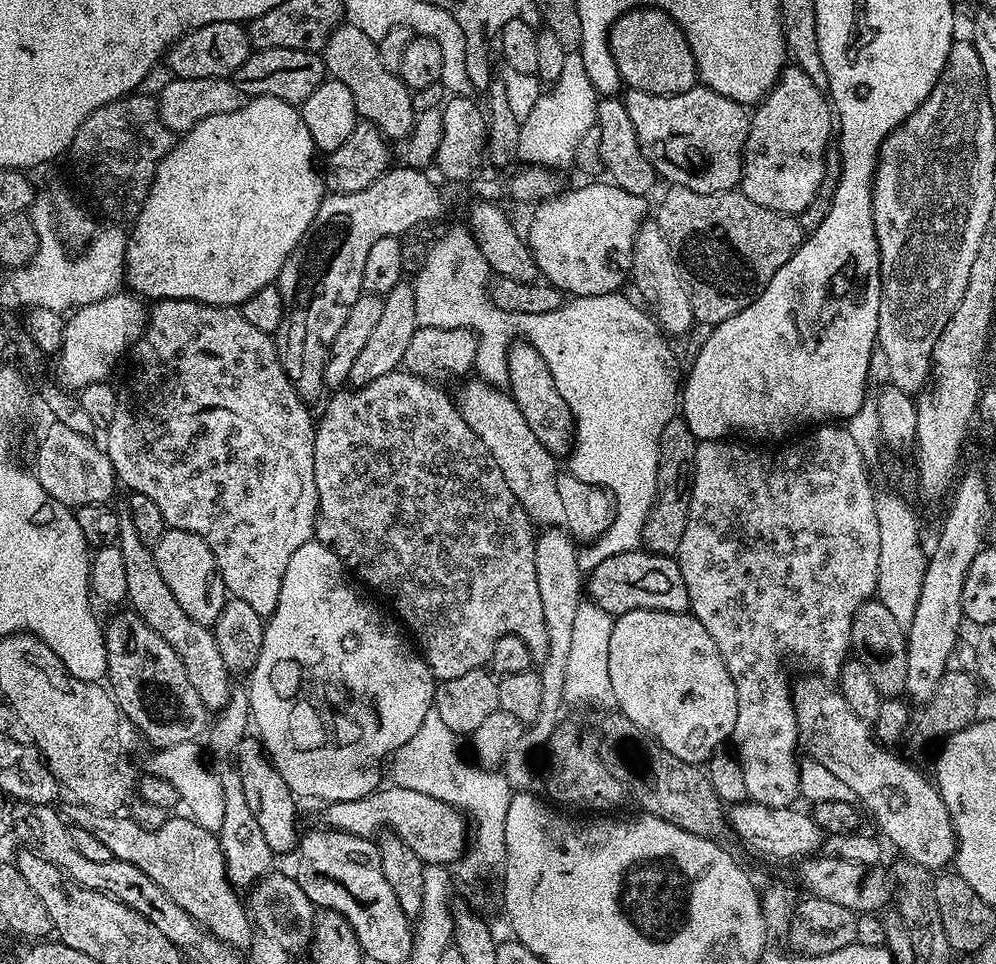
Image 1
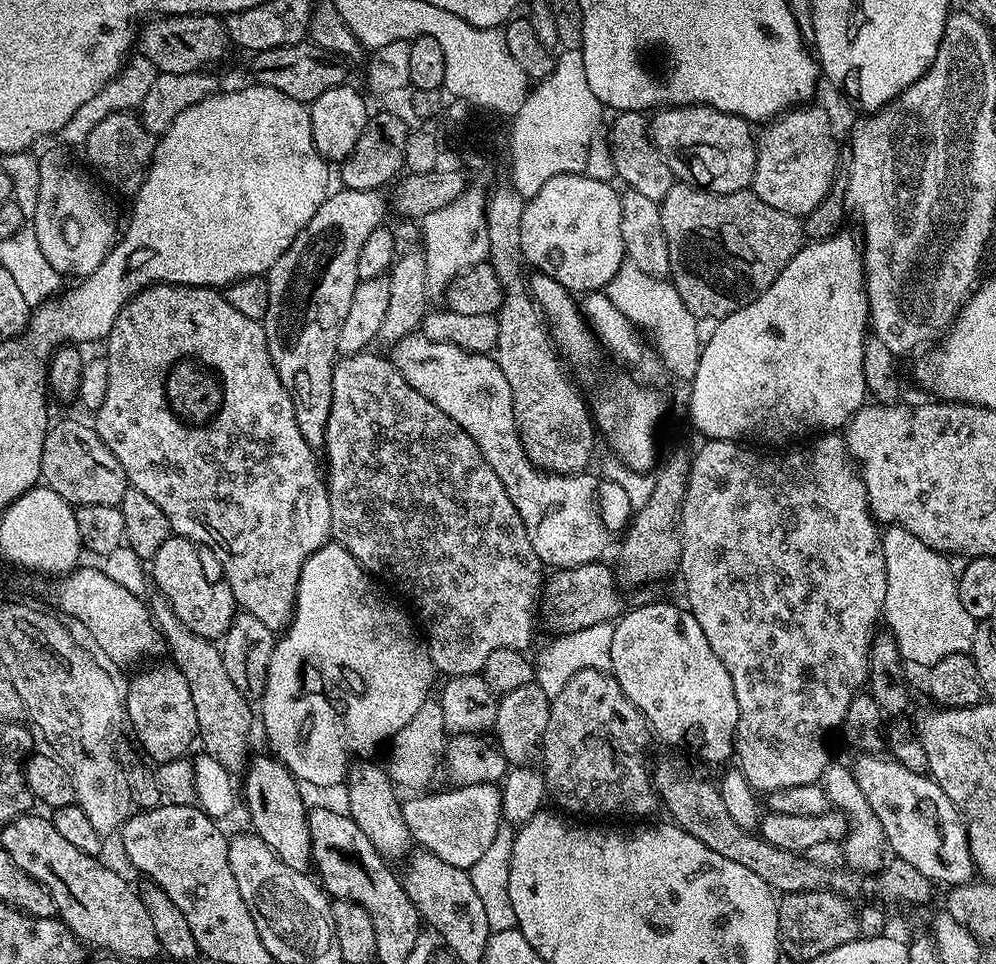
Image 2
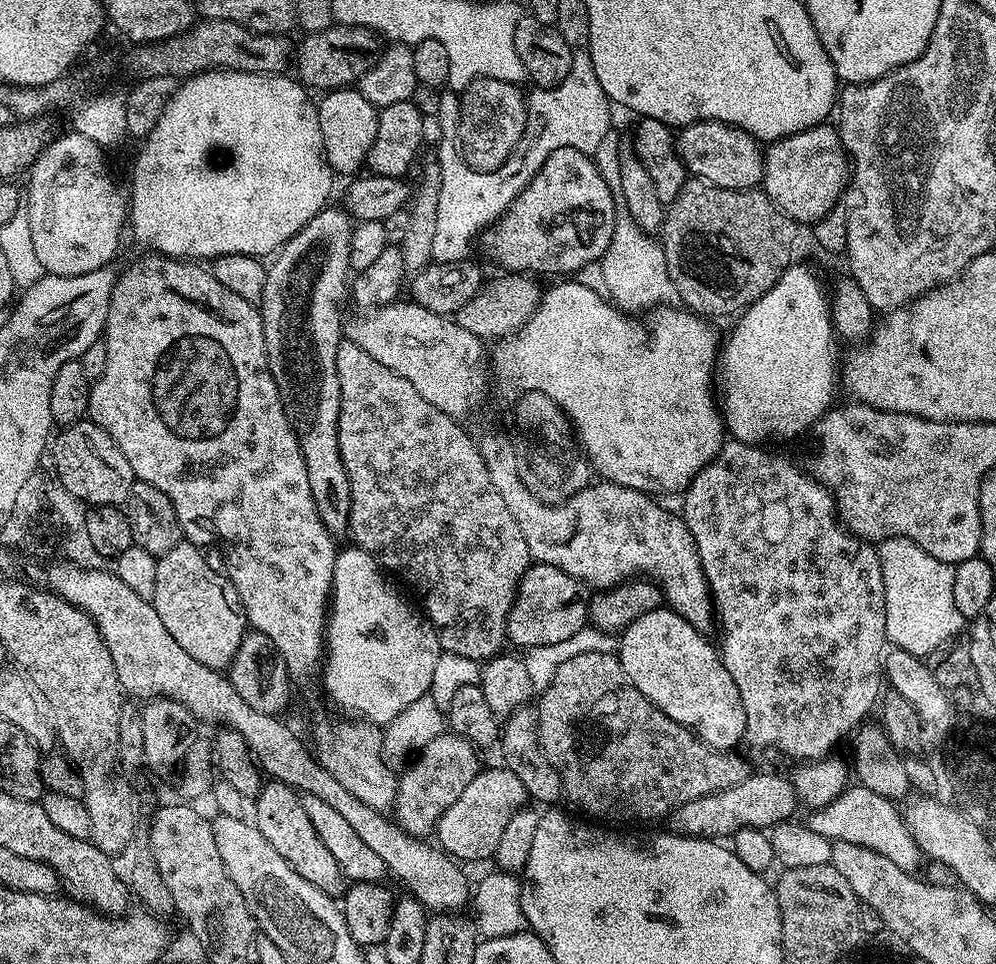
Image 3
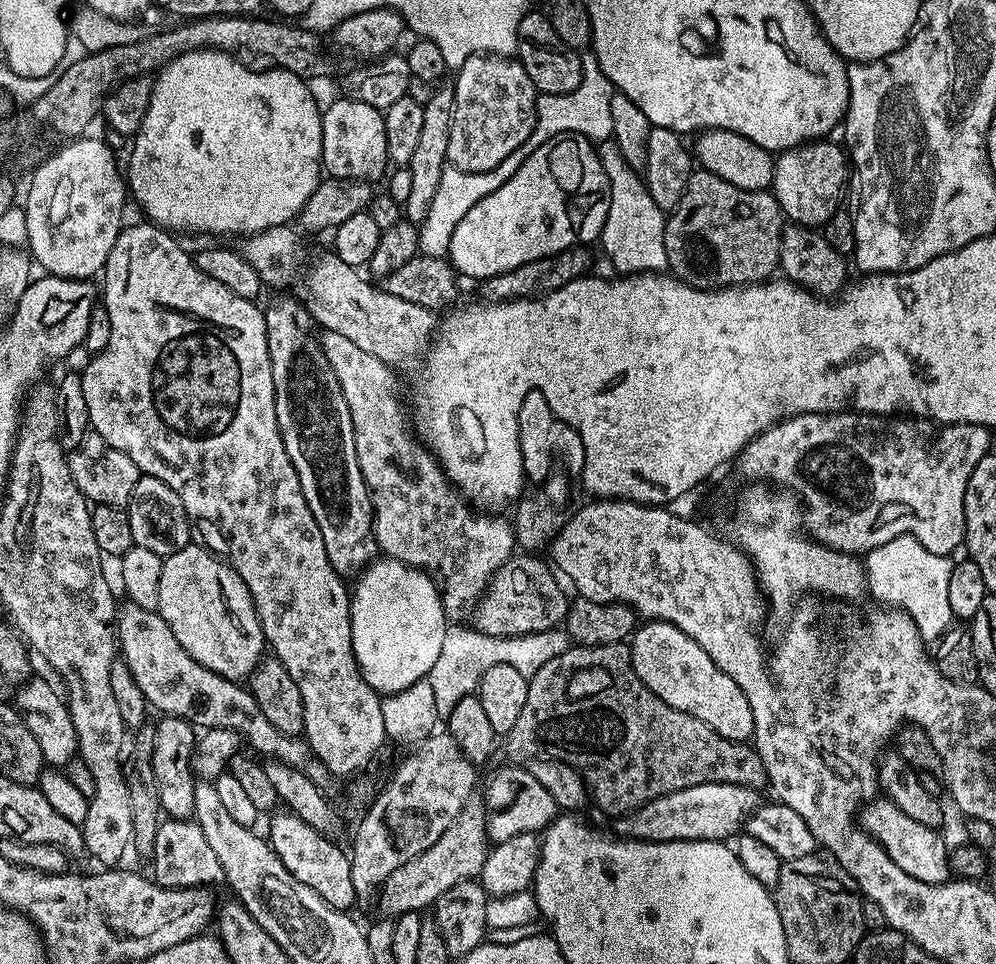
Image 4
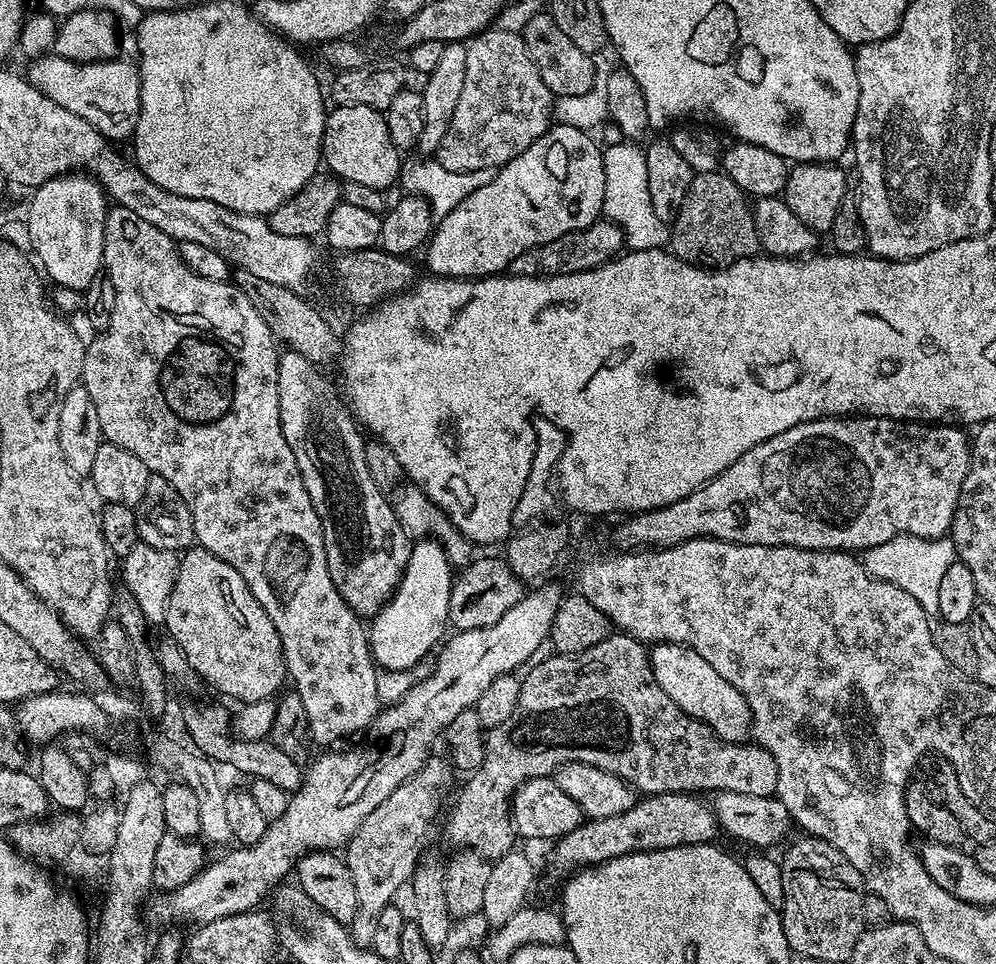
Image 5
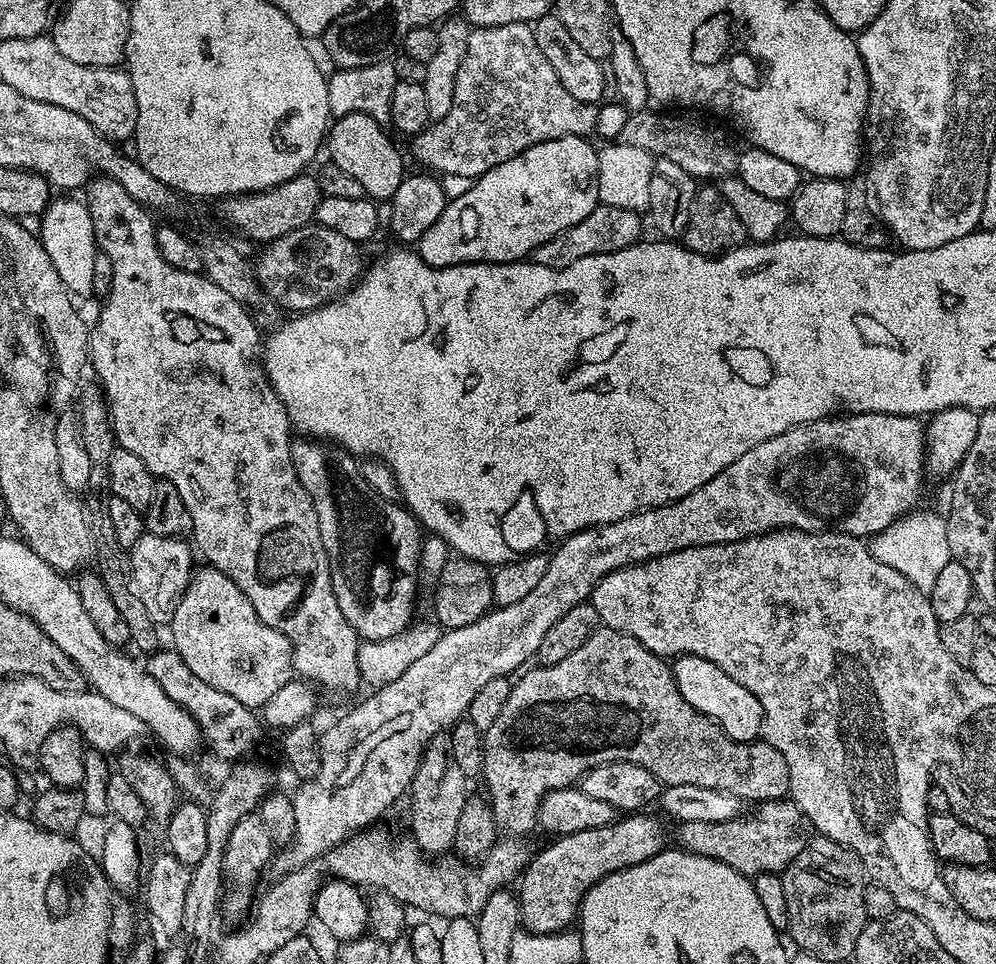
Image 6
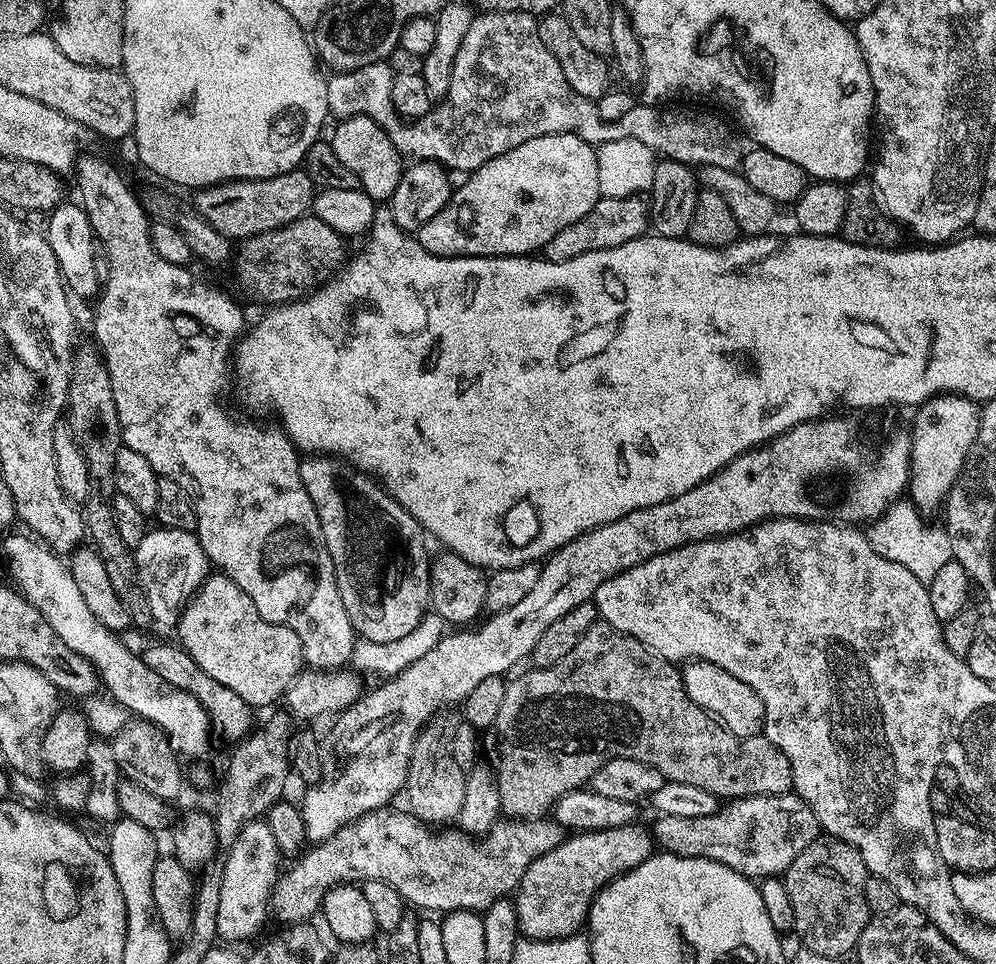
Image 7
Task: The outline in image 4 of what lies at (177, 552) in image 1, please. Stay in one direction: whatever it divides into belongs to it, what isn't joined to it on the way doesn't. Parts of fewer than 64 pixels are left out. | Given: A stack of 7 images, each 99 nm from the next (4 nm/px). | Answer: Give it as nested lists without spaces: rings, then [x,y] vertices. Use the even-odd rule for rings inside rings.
[[[199,543],[163,557],[155,610],[166,620],[190,658],[222,678],[247,681],[266,652],[260,616],[246,582],[221,557]]]

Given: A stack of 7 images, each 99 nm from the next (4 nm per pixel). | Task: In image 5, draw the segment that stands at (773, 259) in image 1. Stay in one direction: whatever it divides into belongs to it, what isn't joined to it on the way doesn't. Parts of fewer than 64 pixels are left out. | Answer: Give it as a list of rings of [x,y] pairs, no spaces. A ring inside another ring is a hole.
[[[723,171],[693,175],[678,218],[670,225],[670,251],[679,260],[709,270],[725,267],[735,260],[747,260],[761,251],[749,197]]]

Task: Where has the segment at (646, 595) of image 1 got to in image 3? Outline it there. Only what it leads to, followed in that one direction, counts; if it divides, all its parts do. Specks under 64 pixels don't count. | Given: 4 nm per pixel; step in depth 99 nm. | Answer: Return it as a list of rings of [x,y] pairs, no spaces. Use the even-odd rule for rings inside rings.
[[[533,563],[526,570],[524,577],[520,579],[519,586],[516,587],[516,597],[508,615],[507,643],[517,644],[520,650],[527,650],[538,646],[554,646],[554,642],[563,642],[565,638],[570,638],[570,634],[578,634],[578,630],[582,630],[589,623],[589,597],[584,596],[584,592],[586,593],[585,585],[570,574],[549,564]]]

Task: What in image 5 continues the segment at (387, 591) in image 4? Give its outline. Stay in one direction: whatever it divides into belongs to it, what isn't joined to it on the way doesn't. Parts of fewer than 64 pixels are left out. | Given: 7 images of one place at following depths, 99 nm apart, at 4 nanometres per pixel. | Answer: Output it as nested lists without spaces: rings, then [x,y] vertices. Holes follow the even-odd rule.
[[[431,538],[417,539],[396,593],[371,617],[367,629],[372,658],[383,671],[406,671],[415,667],[432,652],[432,647],[435,649],[445,639],[453,579],[454,569],[444,547]]]

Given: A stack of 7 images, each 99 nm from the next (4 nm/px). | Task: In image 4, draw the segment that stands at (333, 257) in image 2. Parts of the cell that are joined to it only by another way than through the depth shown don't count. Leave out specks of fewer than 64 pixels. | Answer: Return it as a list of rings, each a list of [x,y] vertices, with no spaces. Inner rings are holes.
[[[295,295],[292,296],[280,296],[269,308],[263,309],[270,366],[276,387],[278,430],[286,446],[286,454],[290,454],[290,462],[298,474],[302,494],[310,506],[310,514],[314,514],[318,530],[322,530],[322,542],[326,546],[330,566],[334,566],[341,578],[352,578],[378,556],[376,539],[372,533],[372,499],[362,478],[362,470],[358,470],[358,450],[354,450],[354,426],[350,422],[350,406],[346,406],[342,386],[338,386],[338,378],[334,370],[330,370],[326,354],[322,354],[317,333],[312,333],[312,315]]]

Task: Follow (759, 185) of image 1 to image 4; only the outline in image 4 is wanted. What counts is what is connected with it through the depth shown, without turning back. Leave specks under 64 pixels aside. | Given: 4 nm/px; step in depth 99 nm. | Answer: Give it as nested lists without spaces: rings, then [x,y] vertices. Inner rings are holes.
[[[828,138],[814,140],[810,144],[800,144],[797,148],[788,148],[775,157],[770,191],[781,213],[791,223],[816,230],[833,214],[841,211],[840,199],[844,196],[844,183],[850,180],[850,160],[845,149],[839,143],[836,145],[832,142]]]

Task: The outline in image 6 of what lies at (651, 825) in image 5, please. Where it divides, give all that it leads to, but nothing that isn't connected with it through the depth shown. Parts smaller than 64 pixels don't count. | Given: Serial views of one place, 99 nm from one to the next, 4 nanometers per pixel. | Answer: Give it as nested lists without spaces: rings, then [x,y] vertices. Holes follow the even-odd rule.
[[[628,814],[613,819],[611,824],[594,830],[578,830],[578,834],[551,841],[549,848],[529,859],[519,877],[518,899],[520,919],[527,931],[538,936],[563,932],[580,915],[584,896],[598,881],[623,868],[638,866],[665,851],[668,836],[664,824],[656,816]]]

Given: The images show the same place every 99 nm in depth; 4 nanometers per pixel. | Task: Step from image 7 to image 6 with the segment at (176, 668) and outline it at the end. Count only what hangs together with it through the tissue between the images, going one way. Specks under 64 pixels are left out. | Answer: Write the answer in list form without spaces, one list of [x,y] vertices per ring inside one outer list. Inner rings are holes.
[[[159,650],[149,655],[146,667],[150,678],[166,690],[166,698],[170,698],[182,706],[200,723],[200,735],[206,748],[209,748],[220,760],[240,762],[256,748],[262,733],[262,720],[253,709],[242,706],[238,698],[230,698],[230,694],[222,694],[222,690],[214,690],[207,682],[202,682],[175,650]]]

